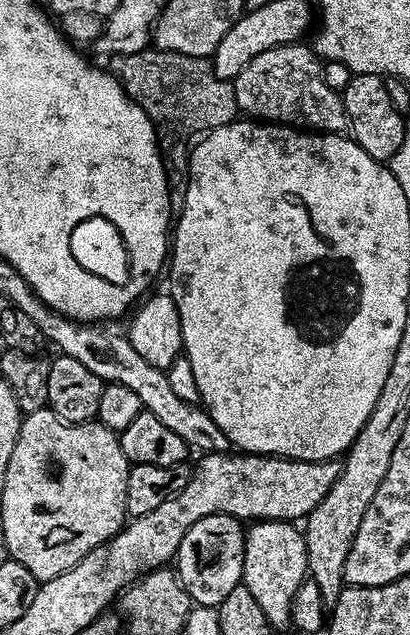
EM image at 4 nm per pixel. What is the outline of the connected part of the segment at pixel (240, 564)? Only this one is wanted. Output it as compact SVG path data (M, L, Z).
M213 514L204 516L188 528L184 540L180 540L176 573L182 587L190 594L191 603L217 608L242 581L244 568L244 548L246 547L246 530L239 519L230 514Z

